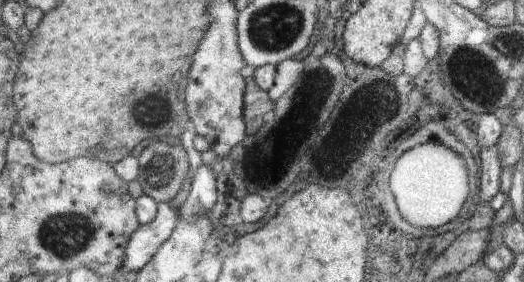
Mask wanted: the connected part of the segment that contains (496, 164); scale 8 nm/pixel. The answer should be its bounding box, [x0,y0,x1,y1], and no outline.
[479,145,502,201]

